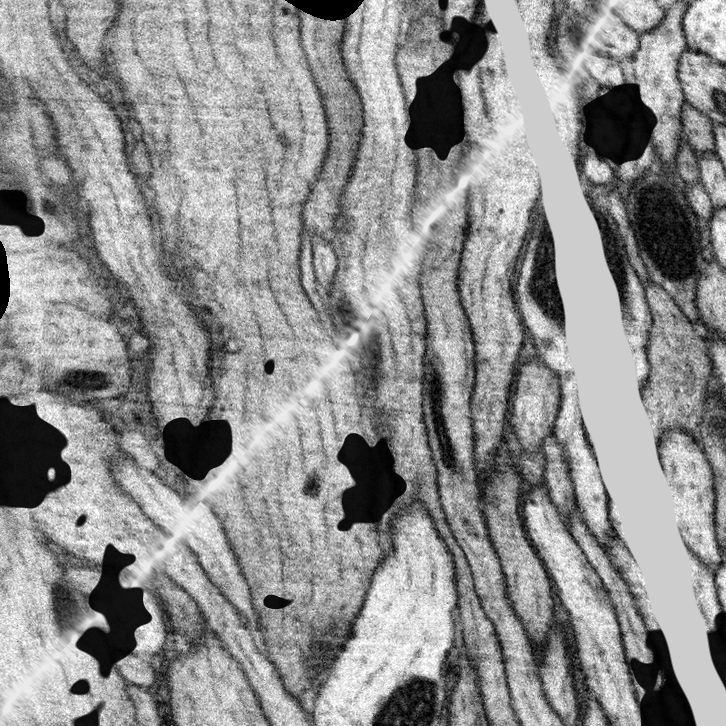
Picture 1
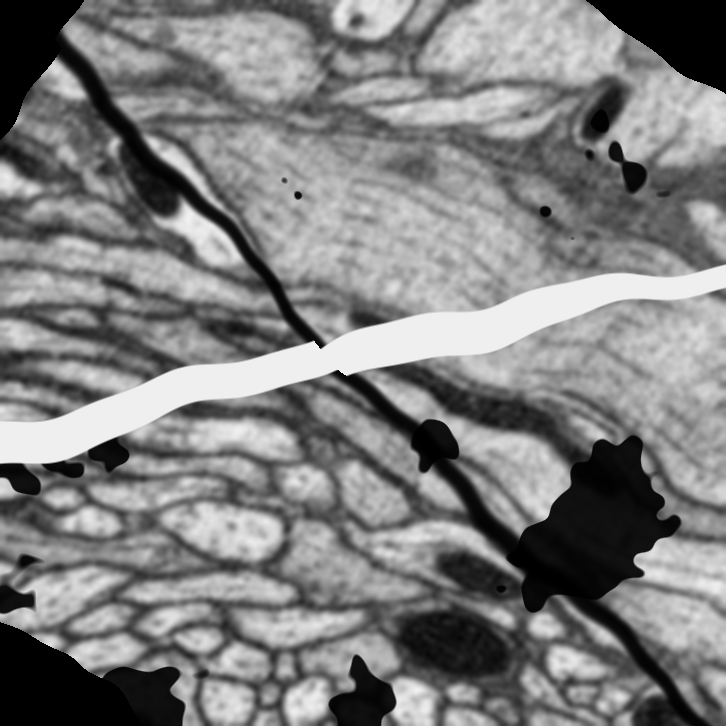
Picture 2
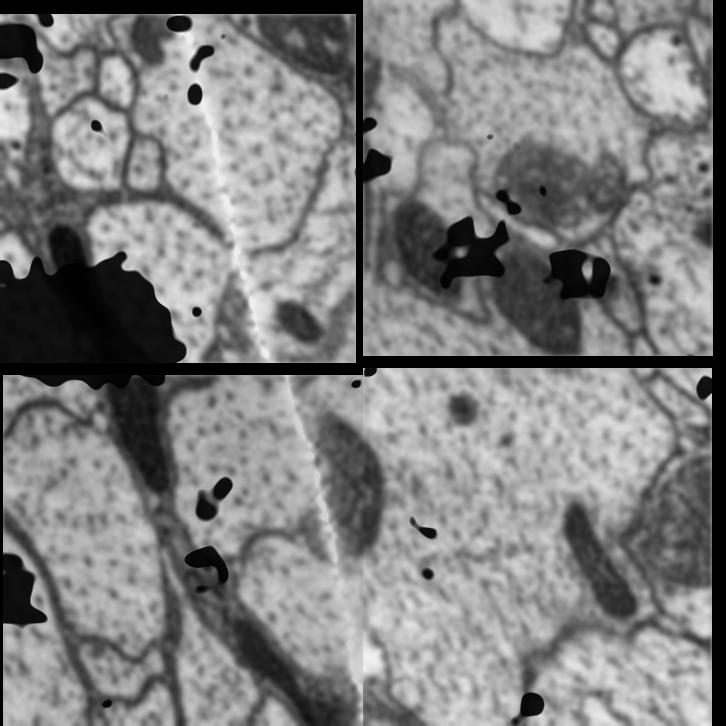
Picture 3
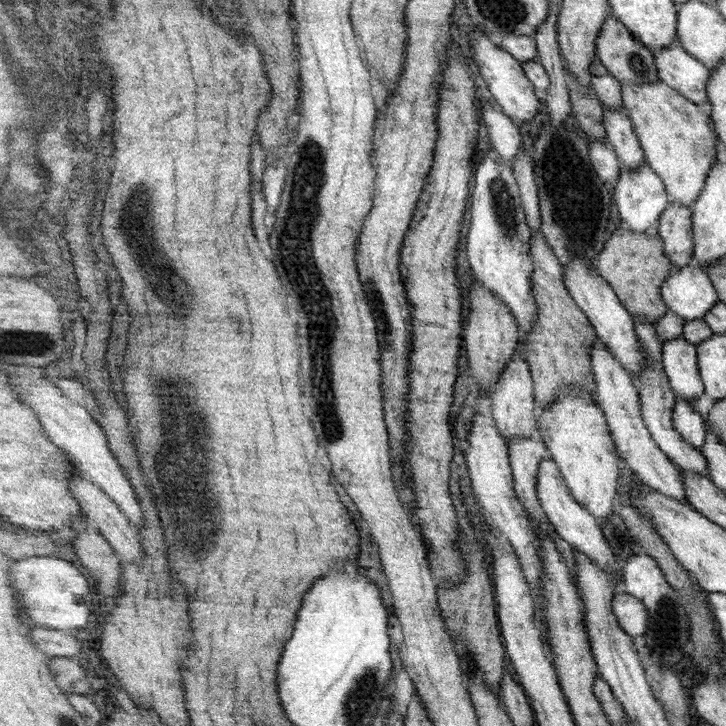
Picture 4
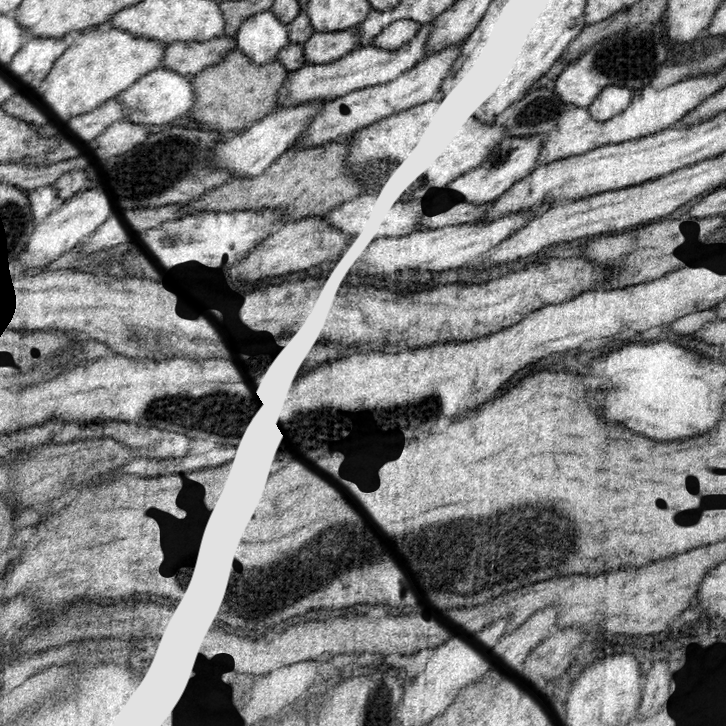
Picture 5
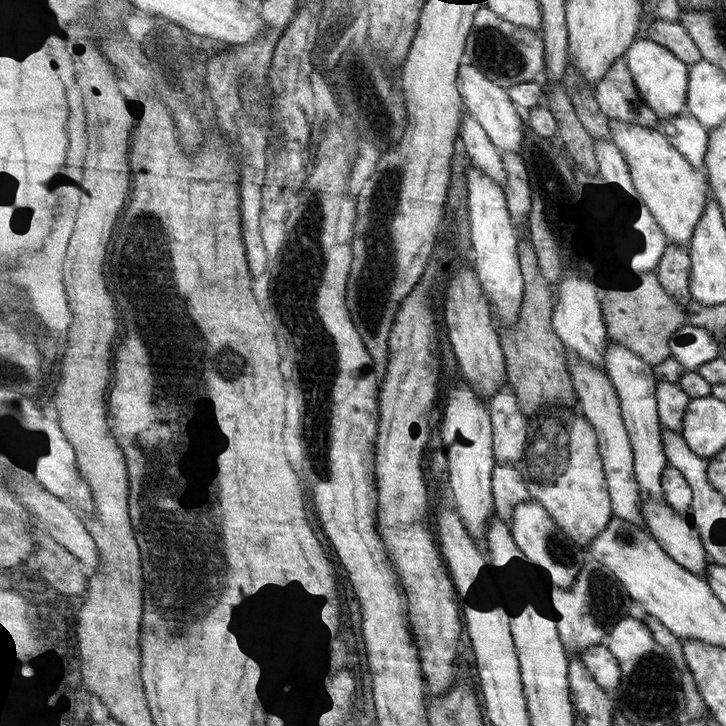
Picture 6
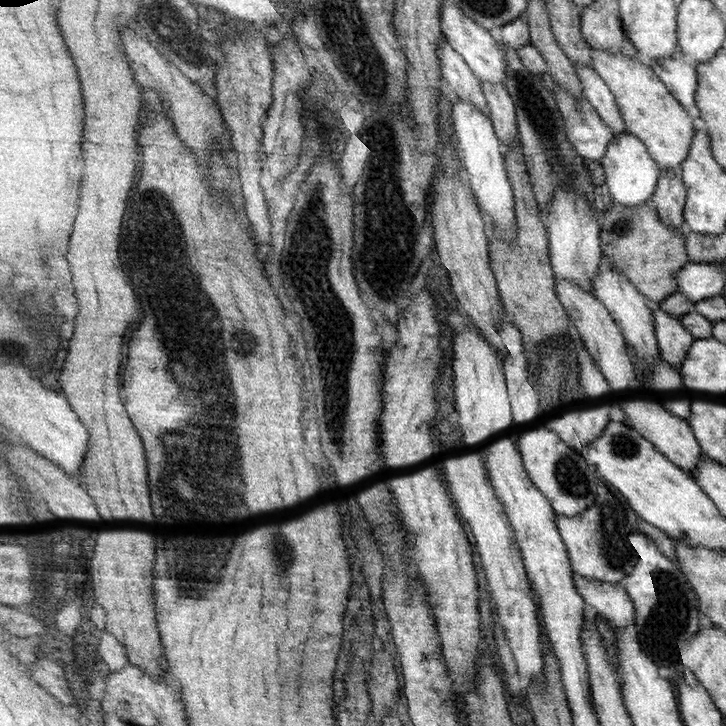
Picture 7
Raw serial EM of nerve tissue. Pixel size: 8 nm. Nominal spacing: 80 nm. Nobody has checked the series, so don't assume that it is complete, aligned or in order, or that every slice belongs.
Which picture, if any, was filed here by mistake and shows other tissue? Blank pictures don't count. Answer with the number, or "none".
3

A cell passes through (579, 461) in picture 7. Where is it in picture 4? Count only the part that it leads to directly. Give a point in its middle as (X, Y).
(573, 521)

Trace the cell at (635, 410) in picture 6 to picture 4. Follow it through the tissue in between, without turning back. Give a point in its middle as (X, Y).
(659, 399)

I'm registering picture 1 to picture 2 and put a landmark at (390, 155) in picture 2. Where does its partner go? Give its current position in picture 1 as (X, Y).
(233, 519)

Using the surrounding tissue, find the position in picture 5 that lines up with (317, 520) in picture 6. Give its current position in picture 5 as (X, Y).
(475, 408)

